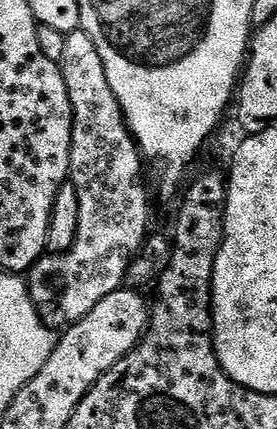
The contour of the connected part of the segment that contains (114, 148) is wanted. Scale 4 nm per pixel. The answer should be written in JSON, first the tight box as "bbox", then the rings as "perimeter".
{"bbox":[26,30,148,330],"perimeter":[[[82,30],[67,33],[66,51],[62,54],[59,66],[72,107],[70,182],[78,190],[78,234],[70,250],[41,256],[40,261],[26,273],[30,298],[36,304],[44,325],[53,330],[72,327],[86,318],[86,314],[90,314],[90,310],[94,310],[94,306],[98,306],[106,294],[122,287],[125,283],[124,275],[132,259],[139,254],[144,244],[144,235],[148,232],[148,188],[144,185],[146,164],[118,106],[118,98],[114,98],[110,82],[106,82],[106,66],[102,66],[98,46],[90,42],[90,34]]]}

